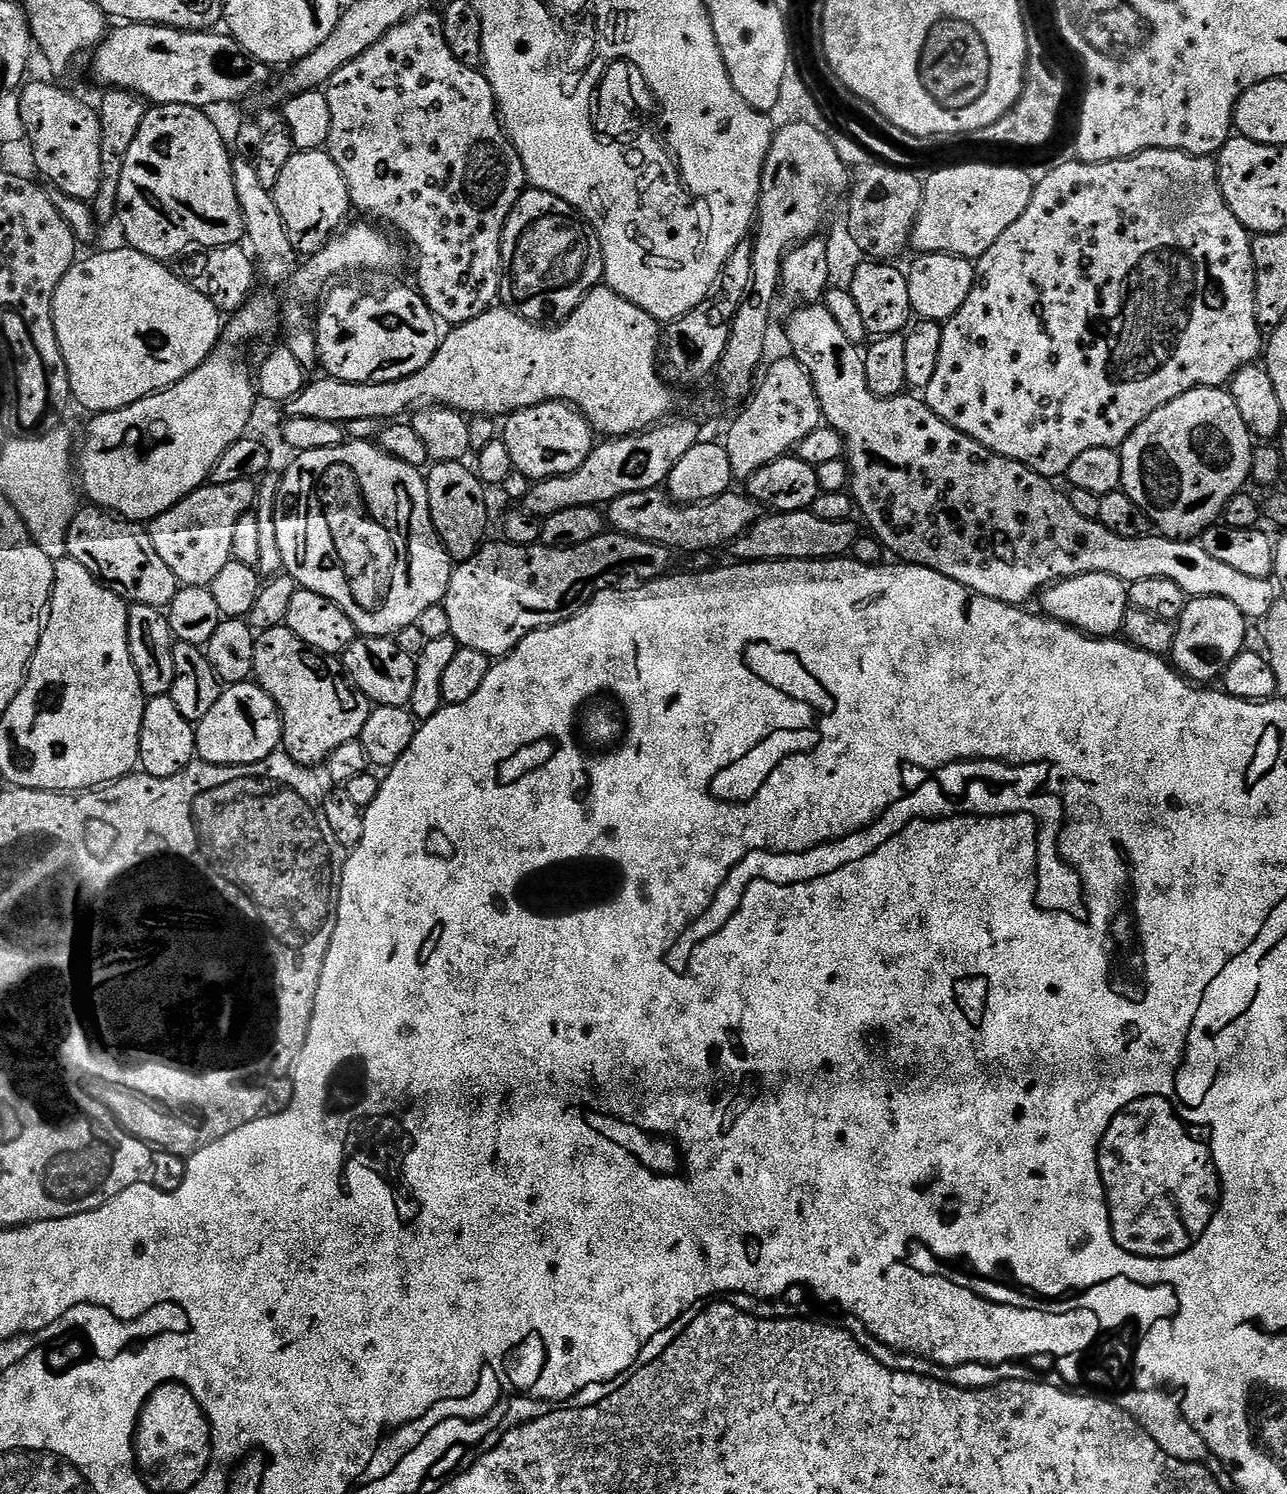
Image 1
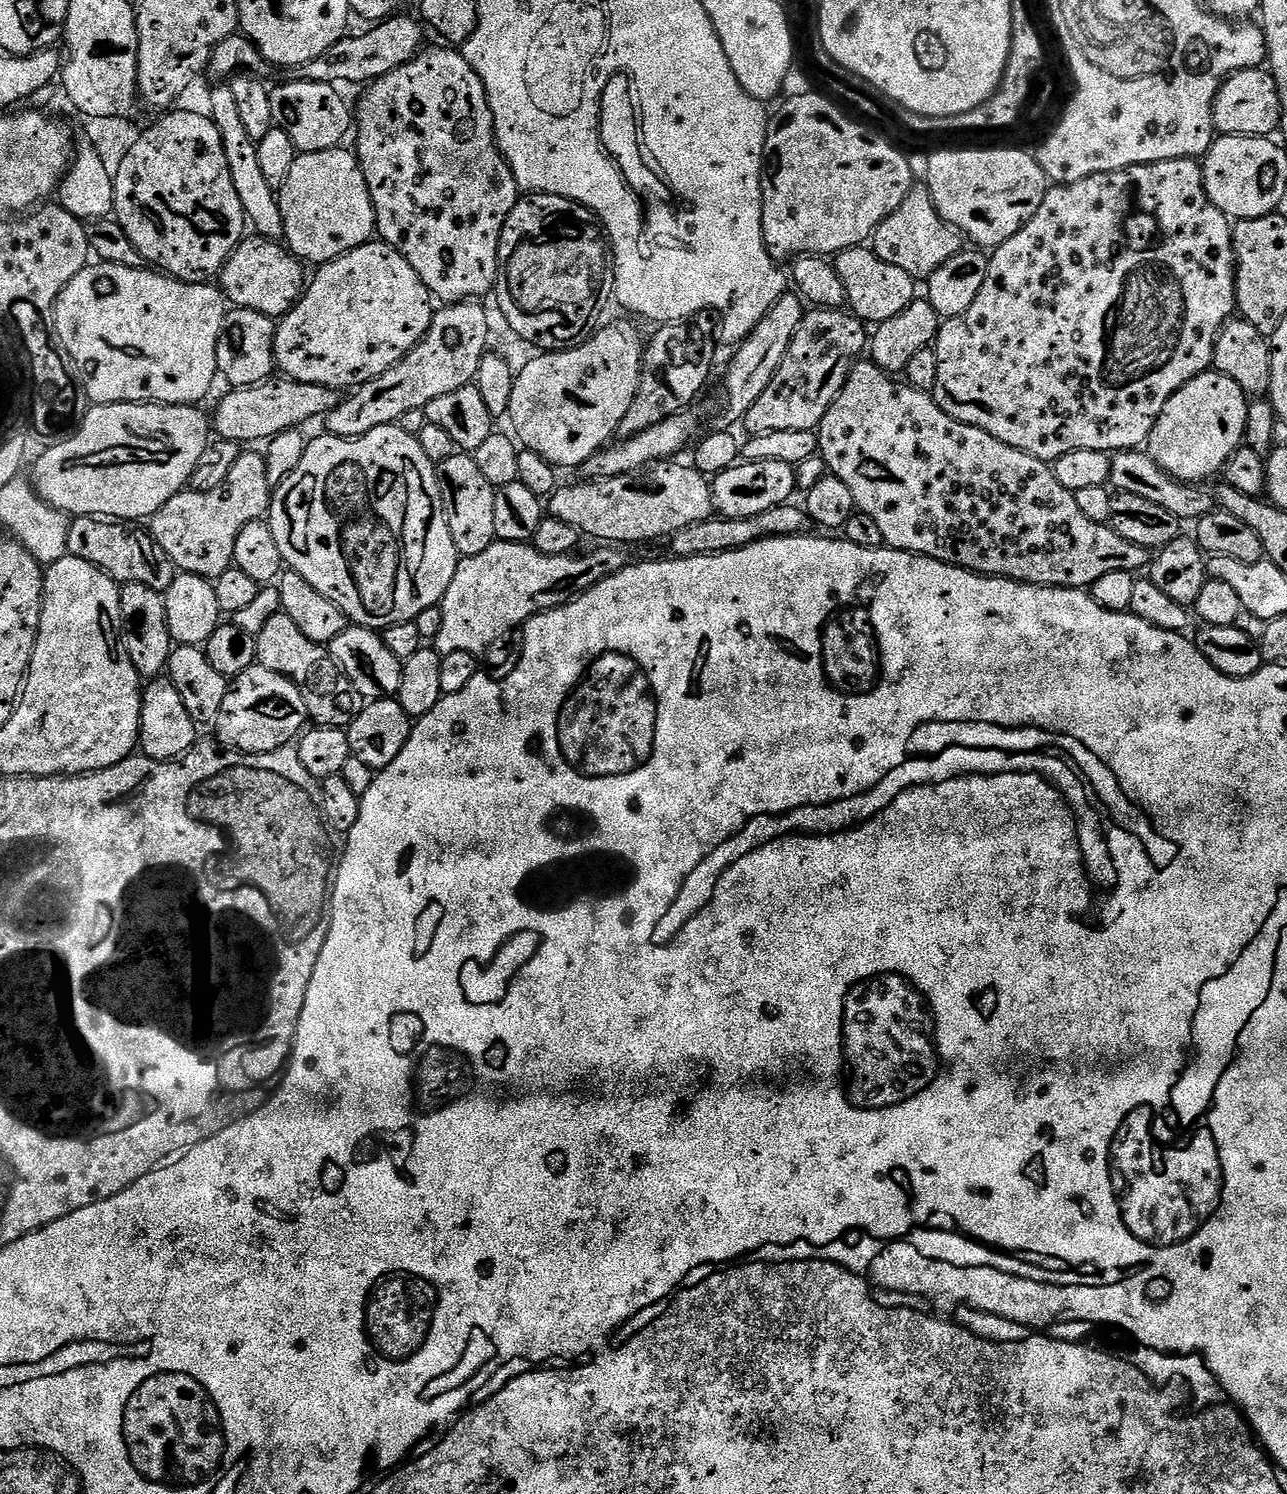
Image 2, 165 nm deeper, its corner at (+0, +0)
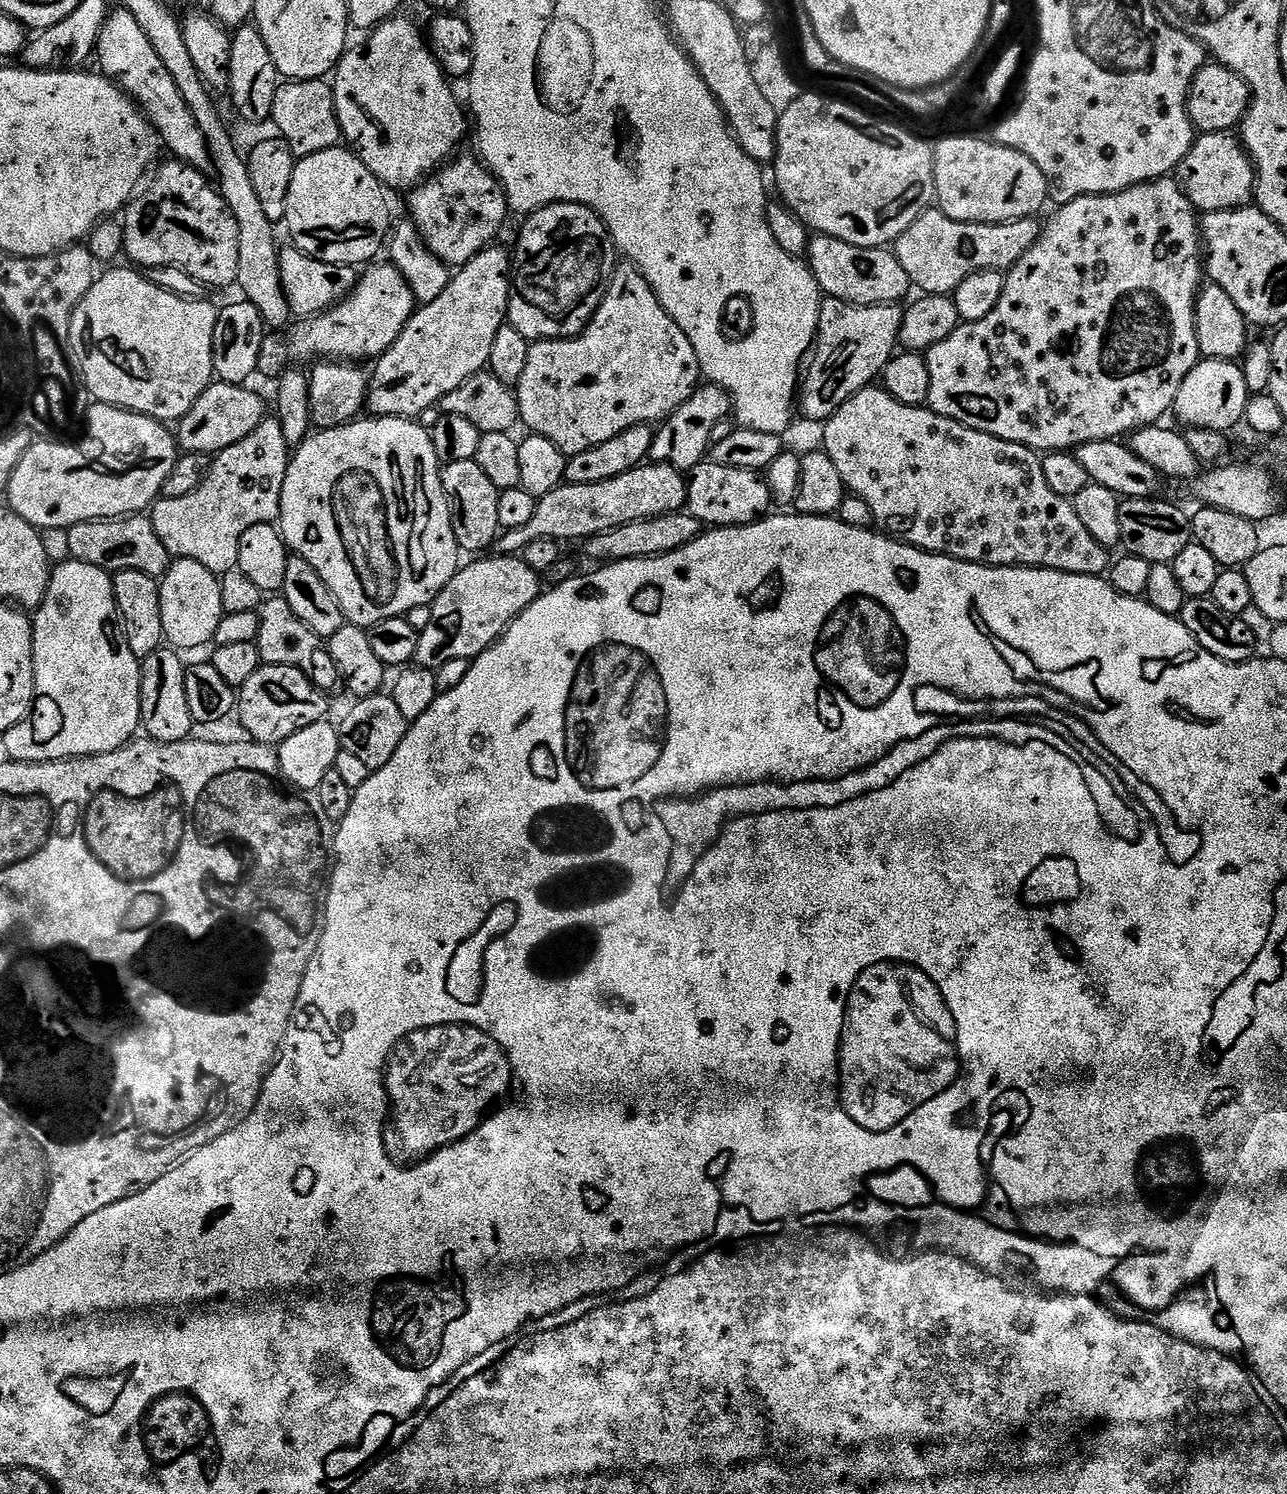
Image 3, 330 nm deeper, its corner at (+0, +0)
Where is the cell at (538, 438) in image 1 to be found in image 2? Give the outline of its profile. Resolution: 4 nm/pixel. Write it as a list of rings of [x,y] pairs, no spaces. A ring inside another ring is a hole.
[[[616,320],[606,325],[593,340],[585,339],[563,350],[536,354],[524,369],[515,373],[506,415],[508,420],[512,419],[511,431],[527,451],[546,458],[546,462],[550,462],[557,470],[579,469],[595,452],[605,447],[613,439],[611,436],[615,437],[619,433],[622,418],[626,418],[626,410],[630,410],[638,394],[646,340],[631,324],[633,321],[628,320]]]

